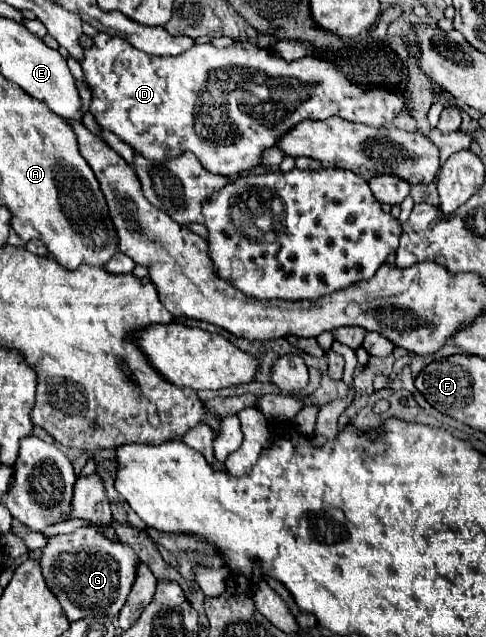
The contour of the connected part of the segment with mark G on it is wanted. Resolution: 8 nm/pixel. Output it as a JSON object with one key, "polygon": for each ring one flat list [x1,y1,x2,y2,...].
{"polygon":[[93,527,51,537,41,557,41,569,47,587,63,605,69,621,77,621,87,615,117,615,133,587,139,563,141,559,131,545,109,541]]}

